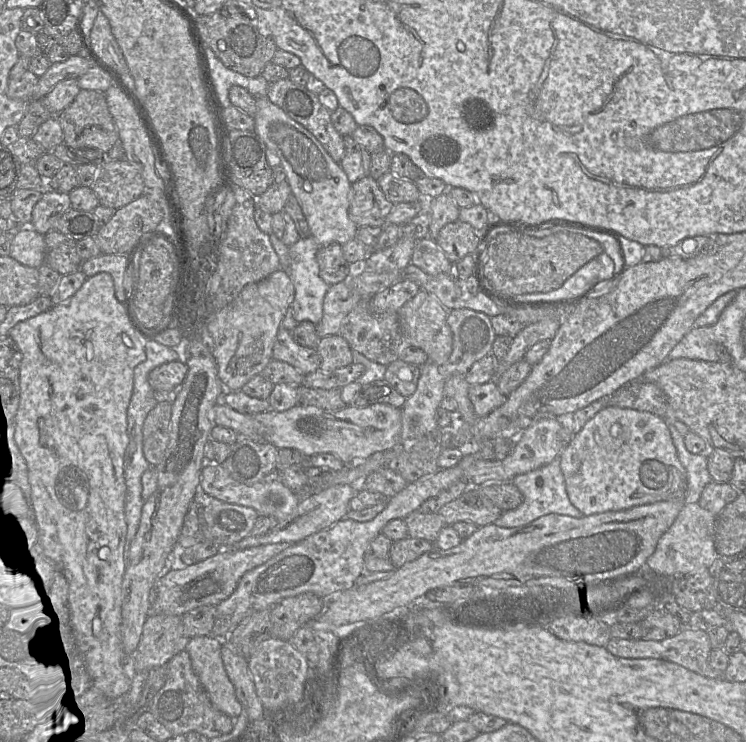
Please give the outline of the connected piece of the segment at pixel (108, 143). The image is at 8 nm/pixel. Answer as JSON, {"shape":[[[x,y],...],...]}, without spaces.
{"shape":[[[80,89],[72,103],[58,114],[58,118],[64,132],[64,143],[72,148],[95,148],[107,153],[119,141],[104,92]]]}

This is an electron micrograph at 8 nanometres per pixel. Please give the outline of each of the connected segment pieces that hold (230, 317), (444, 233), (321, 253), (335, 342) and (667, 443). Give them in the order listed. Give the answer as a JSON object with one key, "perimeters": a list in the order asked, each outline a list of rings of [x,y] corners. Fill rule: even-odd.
{"perimeters":[[[[278,269],[261,281],[246,285],[224,308],[212,311],[204,321],[213,339],[212,355],[221,382],[232,391],[241,390],[272,359],[272,349],[281,321],[294,299],[288,273]]],[[[457,220],[446,224],[435,241],[447,258],[455,264],[469,254],[476,254],[481,233],[467,222]]],[[[332,243],[320,246],[316,260],[319,275],[328,285],[340,283],[350,275],[350,263],[343,255],[341,244]]],[[[340,334],[320,338],[316,349],[321,357],[319,369],[323,372],[331,372],[354,362],[353,350]]],[[[606,406],[560,453],[570,502],[584,516],[621,511],[659,501],[685,500],[687,472],[680,462],[669,421],[651,412]]]]}

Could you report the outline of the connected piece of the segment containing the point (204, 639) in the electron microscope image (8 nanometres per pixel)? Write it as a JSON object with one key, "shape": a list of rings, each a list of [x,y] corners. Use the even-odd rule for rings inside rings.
{"shape":[[[214,635],[191,638],[185,648],[192,667],[216,709],[237,719],[242,712],[221,656],[223,641]]]}

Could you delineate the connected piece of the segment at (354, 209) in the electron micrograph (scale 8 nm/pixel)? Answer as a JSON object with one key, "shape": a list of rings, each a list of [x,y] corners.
{"shape":[[[370,175],[352,184],[349,217],[358,227],[383,227],[393,205]]]}

